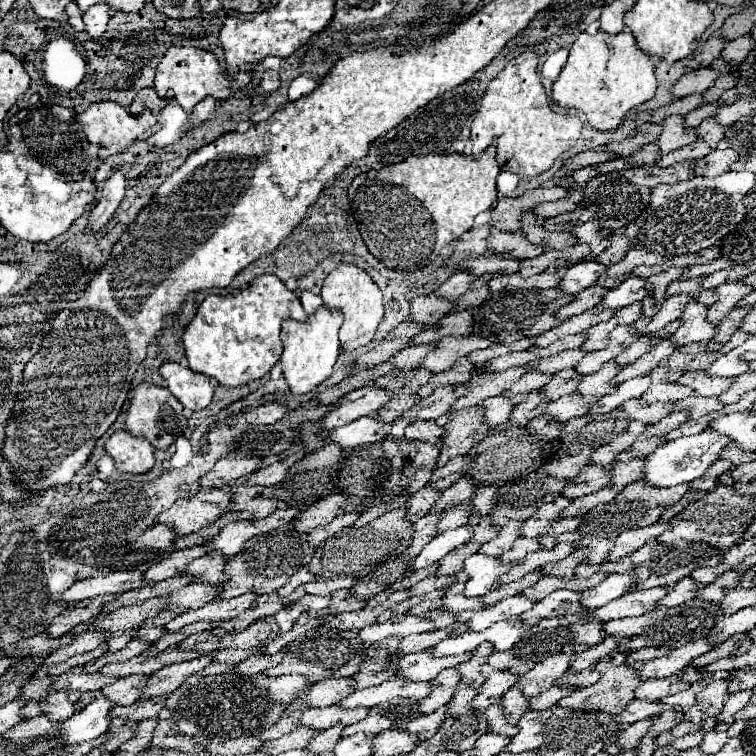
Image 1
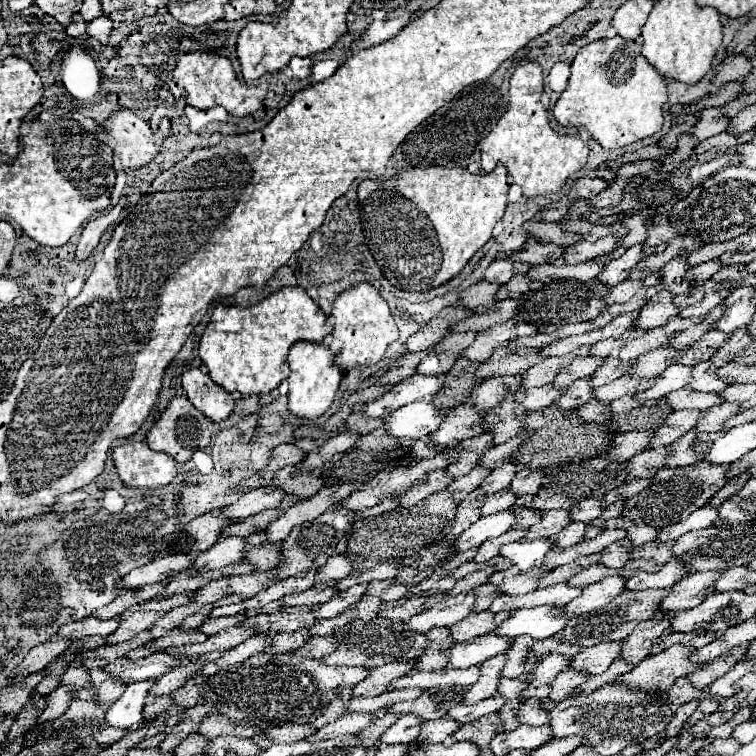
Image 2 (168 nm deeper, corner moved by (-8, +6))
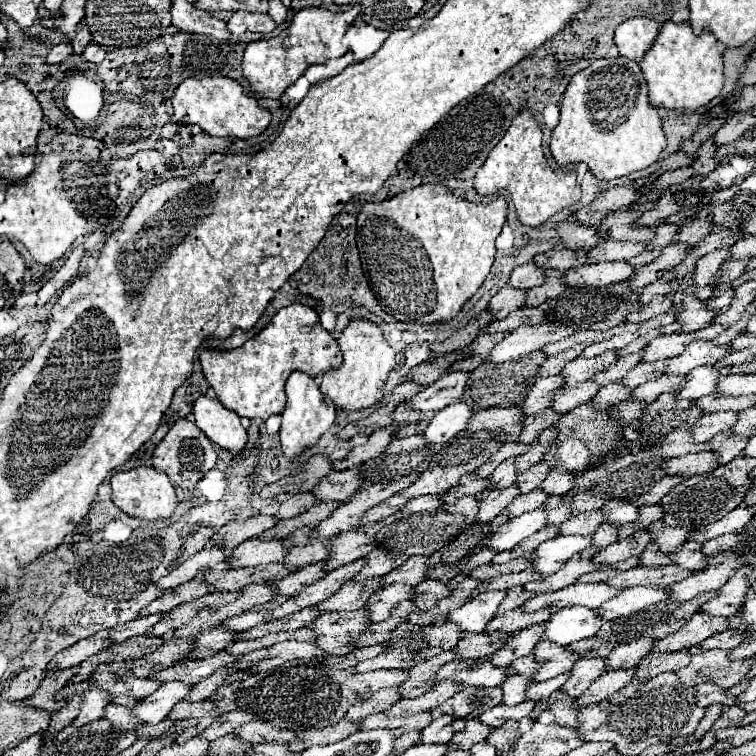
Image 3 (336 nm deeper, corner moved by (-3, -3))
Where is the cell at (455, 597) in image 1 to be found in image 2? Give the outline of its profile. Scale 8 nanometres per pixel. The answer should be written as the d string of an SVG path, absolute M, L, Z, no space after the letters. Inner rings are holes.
M509 568L505 572L495 572L489 576L489 584L493 584L495 588L499 588L499 594L507 594L507 596L521 596L521 594L529 594L537 588L537 580L547 572L547 568L537 568L537 574L525 576L515 572L515 568Z

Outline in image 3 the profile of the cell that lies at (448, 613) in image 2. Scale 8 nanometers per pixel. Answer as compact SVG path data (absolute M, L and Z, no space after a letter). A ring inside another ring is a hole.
M506 591L480 593L478 597L474 597L460 609L452 611L446 621L456 623L462 631L482 633L482 631L486 631L488 621L492 621L496 617L496 611L498 611L500 603L504 601L504 597L506 597Z

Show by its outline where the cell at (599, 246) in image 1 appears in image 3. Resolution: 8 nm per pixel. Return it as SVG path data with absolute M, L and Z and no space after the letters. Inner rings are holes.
M672 223L672 225L658 225L656 227L656 237L654 237L654 241L652 243L648 243L648 249L664 249L664 247L668 247L670 243L674 243L674 235L678 233L678 225L676 223Z

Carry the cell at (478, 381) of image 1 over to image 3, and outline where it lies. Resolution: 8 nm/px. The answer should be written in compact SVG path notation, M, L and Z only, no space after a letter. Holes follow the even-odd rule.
M606 351L604 355L592 358L576 358L576 361L566 364L560 373L564 377L564 385L574 386L589 380L592 375L606 371L618 357L620 351Z

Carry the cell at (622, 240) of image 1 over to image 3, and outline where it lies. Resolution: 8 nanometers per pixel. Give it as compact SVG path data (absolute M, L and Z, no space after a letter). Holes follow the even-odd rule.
M694 219L676 233L676 241L686 245L698 245L698 241L702 241L712 231L712 227L714 223L710 219Z

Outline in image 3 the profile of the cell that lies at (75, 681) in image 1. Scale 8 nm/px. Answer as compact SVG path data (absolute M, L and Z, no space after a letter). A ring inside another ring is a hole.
M226 651L222 653L216 653L208 659L196 659L196 661L182 661L182 663L176 663L174 667L168 667L164 671L158 671L158 673L152 673L150 679L156 679L156 681L182 681L182 683L200 683L204 677L212 675L214 671L234 663L238 657L236 655L230 655Z

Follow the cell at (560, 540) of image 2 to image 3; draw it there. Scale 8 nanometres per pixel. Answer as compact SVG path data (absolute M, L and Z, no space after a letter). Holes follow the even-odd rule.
M604 523L604 525L600 527L600 531L596 531L596 533L592 535L592 547L586 549L586 551L582 551L580 555L586 557L586 559L590 559L590 557L596 555L600 549L604 549L604 547L616 543L616 541L618 541L618 531L620 531L620 527L622 527L622 525Z

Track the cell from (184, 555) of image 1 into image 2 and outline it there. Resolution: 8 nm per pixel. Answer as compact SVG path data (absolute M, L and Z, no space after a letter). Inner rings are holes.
M229 536L225 540L215 542L207 552L201 552L193 558L191 570L195 572L209 572L215 568L223 568L227 564L239 562L245 552L245 540L237 536Z

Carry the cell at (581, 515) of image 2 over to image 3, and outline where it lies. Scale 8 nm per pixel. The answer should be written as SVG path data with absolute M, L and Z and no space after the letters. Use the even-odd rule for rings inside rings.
M610 501L610 505L606 505L602 509L606 513L606 521L608 523L632 523L640 517L640 509L636 503L630 501Z

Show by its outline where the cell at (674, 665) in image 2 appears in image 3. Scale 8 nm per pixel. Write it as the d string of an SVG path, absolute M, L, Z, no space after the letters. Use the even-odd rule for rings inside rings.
M712 649L712 651L702 651L698 655L692 655L692 661L688 667L676 671L682 685L694 687L700 683L716 683L720 687L734 687L738 685L744 677L746 671L750 671L750 665L754 657L748 659L728 659L730 651L724 649Z

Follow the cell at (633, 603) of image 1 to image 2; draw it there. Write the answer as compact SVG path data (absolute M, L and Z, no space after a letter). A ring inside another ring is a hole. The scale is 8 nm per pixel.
M695 572L685 576L685 582L679 580L667 590L667 596L661 600L663 610L675 612L675 610L697 606L709 594L709 588L717 578L719 578L719 572Z

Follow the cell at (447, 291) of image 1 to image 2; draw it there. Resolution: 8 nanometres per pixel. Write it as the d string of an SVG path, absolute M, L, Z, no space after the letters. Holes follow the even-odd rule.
M499 258L499 260L491 262L491 266L483 272L483 280L495 282L495 284L503 284L503 282L507 282L513 276L513 272L515 272L513 262Z

